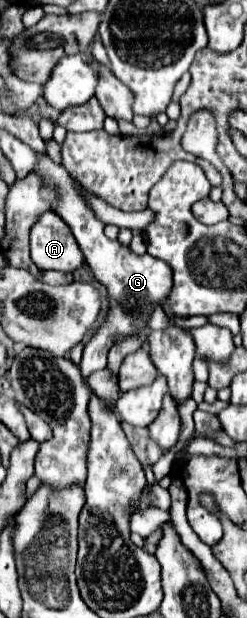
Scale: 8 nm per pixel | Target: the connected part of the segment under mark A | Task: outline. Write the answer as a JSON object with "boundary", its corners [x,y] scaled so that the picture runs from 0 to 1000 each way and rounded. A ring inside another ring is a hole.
{"boundary":[[[202,340],[130,366],[121,408],[138,427],[170,437],[300,440],[340,427],[340,414],[308,385],[283,379],[283,369]]]}

